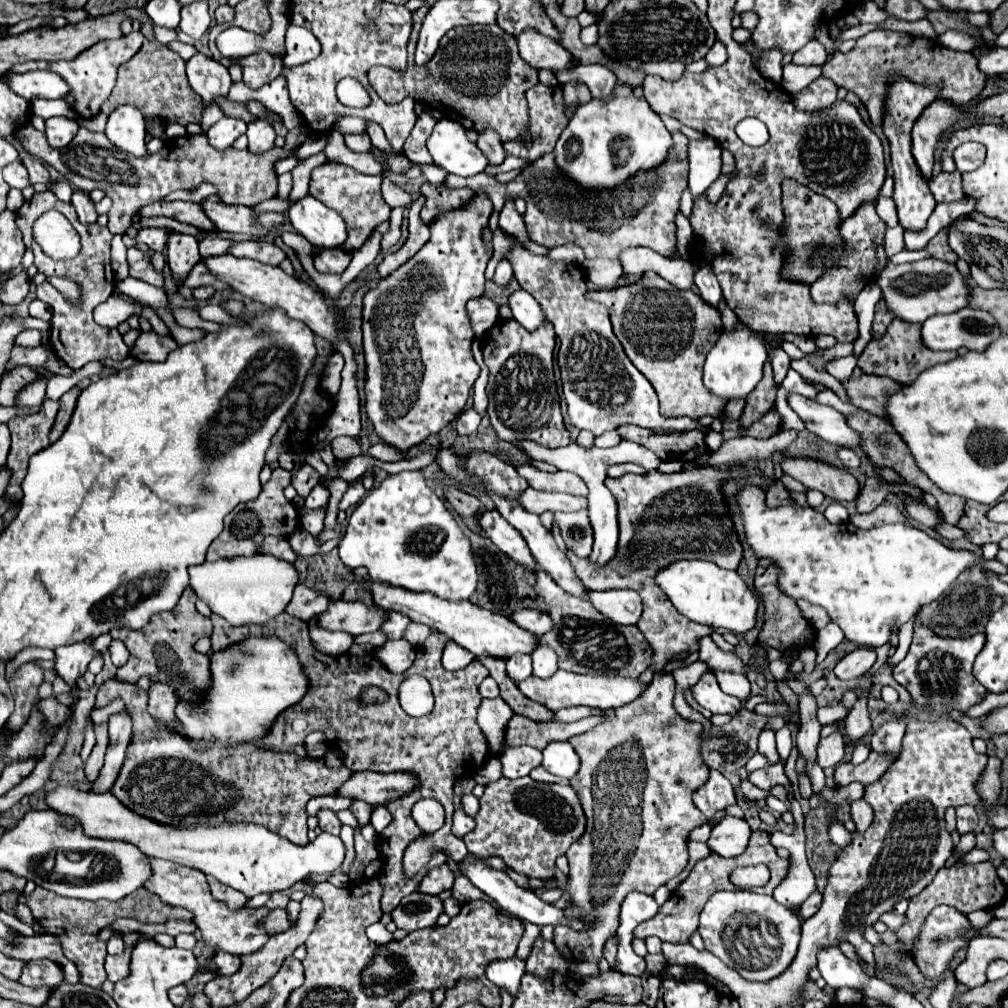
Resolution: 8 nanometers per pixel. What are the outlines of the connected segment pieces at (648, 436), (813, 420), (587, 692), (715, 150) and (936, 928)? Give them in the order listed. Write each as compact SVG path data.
M623 425L617 429L623 439L635 441L657 453L661 461L683 461L693 463L699 455L705 453L705 433L689 431L689 433L671 433L671 435L655 435L637 425Z
M789 395L789 405L811 433L841 447L859 447L859 435L847 427L847 421L839 411L801 395Z
M559 669L551 679L537 679L531 675L529 679L525 679L525 683L523 681L519 683L519 689L525 697L545 705L549 711L557 711L563 707L575 707L575 705L599 707L599 709L617 709L617 707L623 707L623 705L631 703L633 699L637 699L647 689L647 683L643 683L639 677L635 677L635 679L609 677L609 675L589 677L589 675L575 675L575 673Z
M691 141L689 191L693 201L721 175L721 147L715 141Z
M947 905L935 907L935 909L931 911L931 915L927 917L927 921L925 921L925 925L923 925L921 931L923 931L923 933L921 933L919 939L915 941L913 961L915 961L915 965L919 967L919 971L921 971L923 975L931 977L931 979L941 977L941 975L947 971L947 965L949 965L951 957L953 957L961 947L965 947L975 935L979 935L979 933L975 933L975 931L971 929L969 919L967 919L963 913L959 913L957 909L947 907Z

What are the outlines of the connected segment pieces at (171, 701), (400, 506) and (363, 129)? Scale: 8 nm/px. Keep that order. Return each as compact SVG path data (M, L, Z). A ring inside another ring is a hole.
M151 681L149 687L149 713L153 719L157 721L165 721L165 723L175 723L175 703L177 697L171 691L171 687L167 687L167 683L155 683Z
M421 471L389 475L363 497L349 517L347 533L339 543L339 557L349 569L365 567L373 581L415 593L429 591L449 601L469 599L479 581L471 541L463 535L445 503L423 483Z
M343 117L343 119L339 119L339 121L335 123L335 127L337 127L343 135L347 135L347 133L353 133L353 135L363 135L363 133L367 133L367 121L359 119L359 117Z

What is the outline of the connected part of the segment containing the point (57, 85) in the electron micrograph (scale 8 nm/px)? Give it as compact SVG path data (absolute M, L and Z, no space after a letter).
M29 71L23 75L7 73L9 87L25 99L63 99L69 95L67 83L53 71Z

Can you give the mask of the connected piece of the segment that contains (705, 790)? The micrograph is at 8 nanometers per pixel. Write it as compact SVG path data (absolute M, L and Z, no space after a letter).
M711 771L709 781L701 789L695 791L693 801L707 819L711 819L715 811L737 803L733 785L719 771Z

